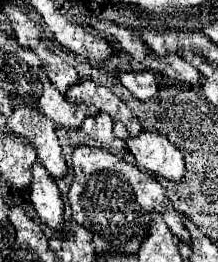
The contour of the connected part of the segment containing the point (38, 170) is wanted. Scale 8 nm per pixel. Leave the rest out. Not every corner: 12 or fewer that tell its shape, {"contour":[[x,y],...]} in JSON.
{"contour":[[39,162],[29,196],[45,226],[63,230],[63,200]]}

